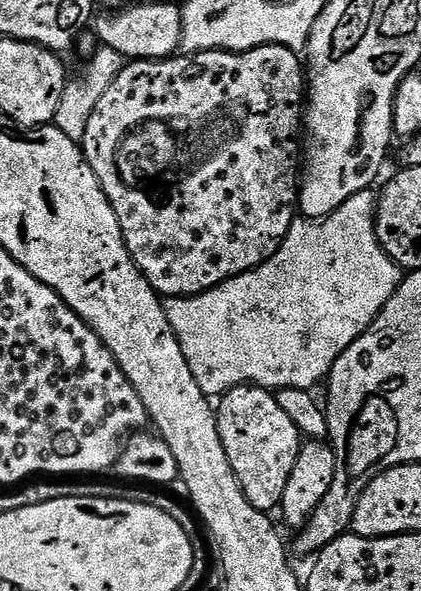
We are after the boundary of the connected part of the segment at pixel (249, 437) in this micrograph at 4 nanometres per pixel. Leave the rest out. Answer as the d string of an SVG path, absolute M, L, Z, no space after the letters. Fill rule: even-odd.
M253 385L233 387L221 396L219 403L222 404L217 404L216 414L220 441L246 500L257 511L273 512L273 507L275 510L281 504L288 477L292 477L303 436L292 425L288 413L280 409L273 390Z

